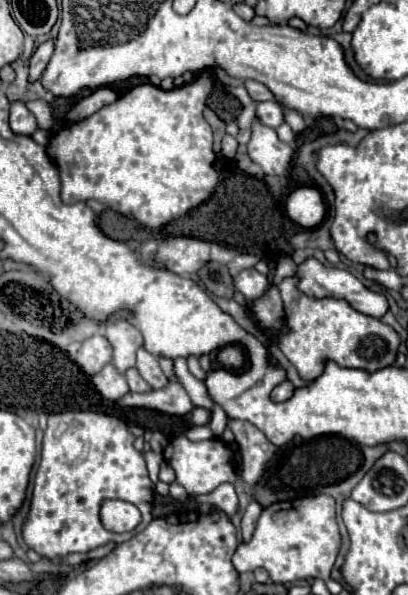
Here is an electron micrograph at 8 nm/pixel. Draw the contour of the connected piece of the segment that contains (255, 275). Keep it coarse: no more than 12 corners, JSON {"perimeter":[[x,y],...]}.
{"perimeter":[[254,267],[234,277],[234,287],[256,301],[268,289],[268,277]]}

